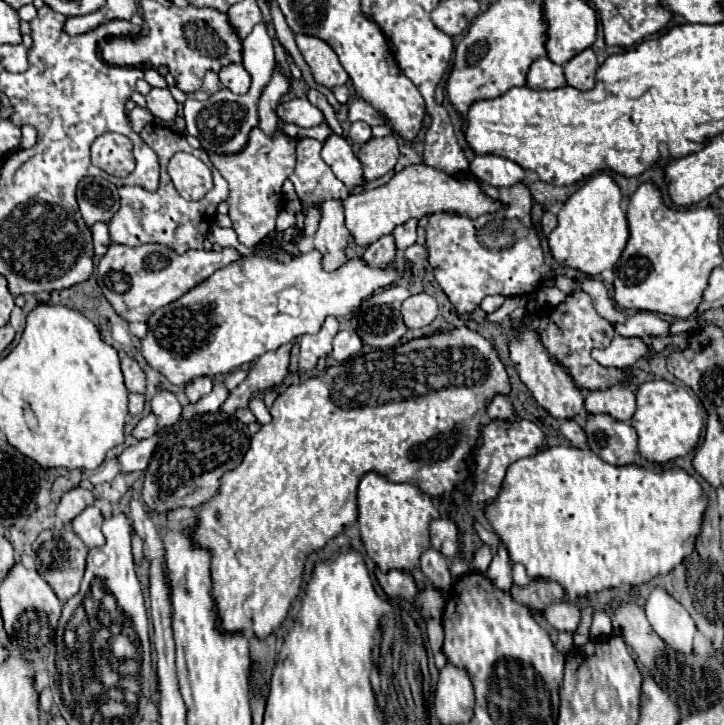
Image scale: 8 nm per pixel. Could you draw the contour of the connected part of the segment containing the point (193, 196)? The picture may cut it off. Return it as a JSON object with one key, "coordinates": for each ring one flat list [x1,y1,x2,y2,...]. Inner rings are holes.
{"coordinates":[[183,152,183,162,173,162,169,160,169,176,177,188,179,194,183,194,185,200,201,200,205,192,211,188,211,172,209,168,195,156]]}

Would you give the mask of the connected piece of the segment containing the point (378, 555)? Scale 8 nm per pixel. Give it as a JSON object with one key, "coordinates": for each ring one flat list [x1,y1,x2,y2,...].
{"coordinates":[[369,472,359,482,359,534,367,556,381,572,391,568,413,570,421,552,429,548,429,526,439,518,431,498,413,484,395,484,377,472]]}

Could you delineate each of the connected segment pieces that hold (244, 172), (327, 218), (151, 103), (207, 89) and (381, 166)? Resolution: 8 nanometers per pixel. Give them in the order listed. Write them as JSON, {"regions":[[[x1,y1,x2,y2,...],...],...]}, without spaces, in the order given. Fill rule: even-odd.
{"regions":[[[259,126,249,132,247,144,243,150,233,154,209,154,213,166,221,172,221,176,229,184,229,218,233,222,233,230,239,236,239,242,255,248,271,230,275,230,275,218,283,210,283,182,295,168,295,146,297,140,287,138,277,132,275,136,265,134]],[[329,198,321,202,321,222,315,232,313,244,319,252,323,252,323,268,329,272,339,268,345,256,347,248,347,236,349,230,345,226,345,214,343,214,343,202,339,198]],[[151,88,151,92,145,96,147,98,147,110,165,122,175,120,177,116,177,102,171,96,167,88]],[[209,71,205,73,202,87,199,92,195,94,187,94,191,98,197,98,197,100,207,100,211,94,219,91,221,89,221,83,218,78,218,74,214,71]],[[383,136,383,138,371,138,367,144,363,144,357,152,357,158,363,166,363,180,373,182,393,170,399,148,395,136]]]}

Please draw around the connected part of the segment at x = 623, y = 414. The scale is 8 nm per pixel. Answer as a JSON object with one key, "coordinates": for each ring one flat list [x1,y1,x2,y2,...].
{"coordinates":[[615,384,589,390,585,396,585,408,587,412,607,412,617,420,629,422,635,414,635,388,629,388,629,384]]}

